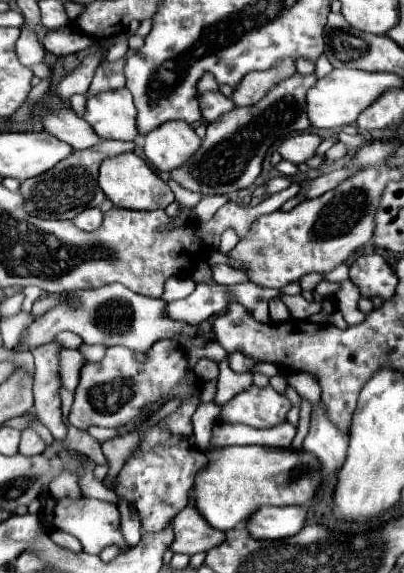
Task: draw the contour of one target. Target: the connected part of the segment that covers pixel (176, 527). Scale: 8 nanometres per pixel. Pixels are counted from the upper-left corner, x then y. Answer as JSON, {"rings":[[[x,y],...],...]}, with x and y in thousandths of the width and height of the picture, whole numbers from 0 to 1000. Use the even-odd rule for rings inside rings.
{"rings":[[[463,883],[428,904],[428,932],[433,939],[418,960],[468,970],[512,963],[557,942],[557,928],[527,925],[498,901],[488,901],[478,883]]]}

